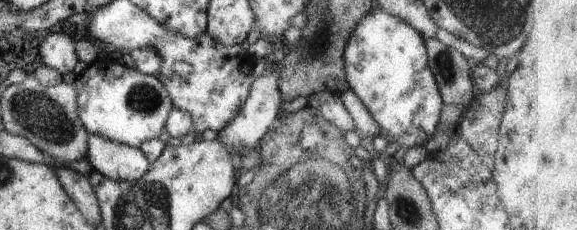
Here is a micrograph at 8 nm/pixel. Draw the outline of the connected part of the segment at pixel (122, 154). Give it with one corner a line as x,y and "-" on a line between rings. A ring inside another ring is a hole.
94,134
88,136
88,145
86,159
92,169
114,181
132,183
142,177
151,164
139,147
119,144

